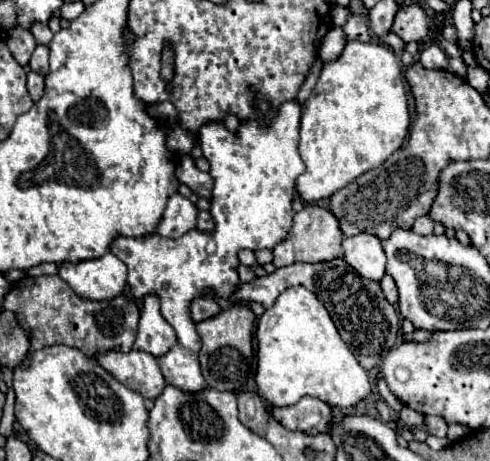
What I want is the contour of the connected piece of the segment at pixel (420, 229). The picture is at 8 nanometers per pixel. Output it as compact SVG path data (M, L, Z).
M421 216L421 218L417 218L417 222L413 224L411 230L419 236L429 236L433 232L433 220L429 216Z

